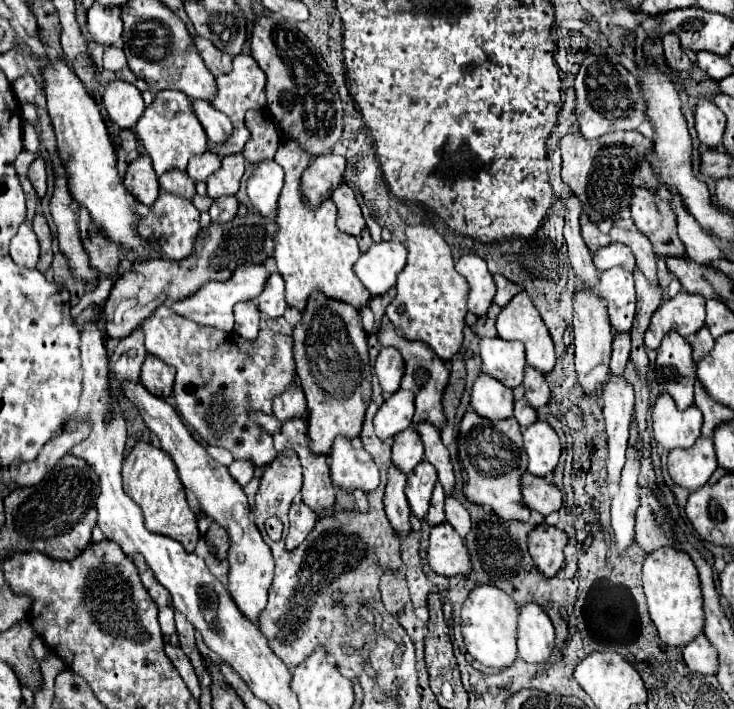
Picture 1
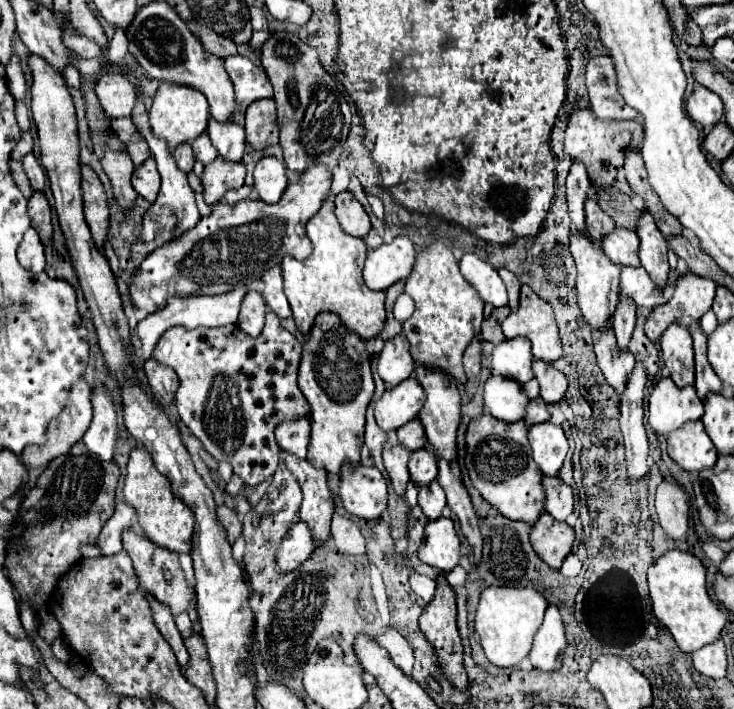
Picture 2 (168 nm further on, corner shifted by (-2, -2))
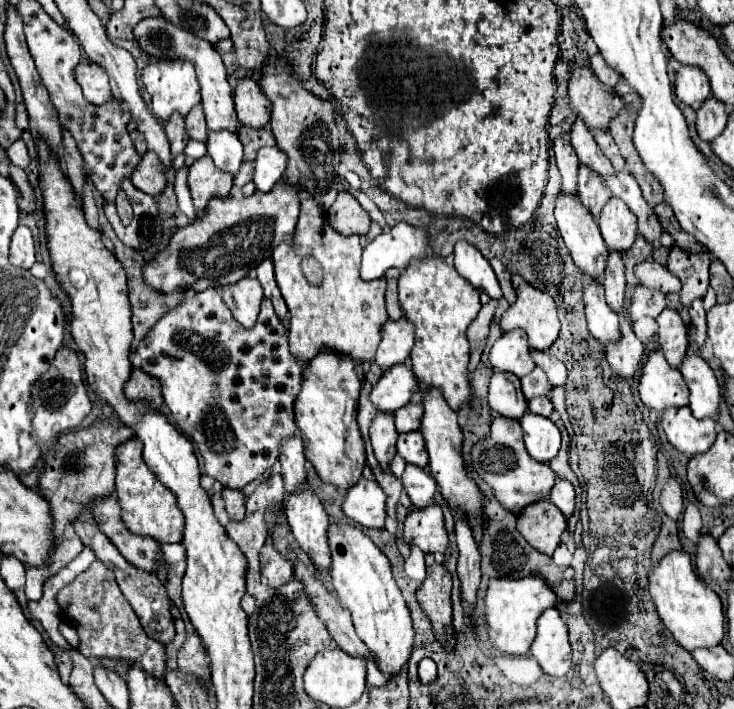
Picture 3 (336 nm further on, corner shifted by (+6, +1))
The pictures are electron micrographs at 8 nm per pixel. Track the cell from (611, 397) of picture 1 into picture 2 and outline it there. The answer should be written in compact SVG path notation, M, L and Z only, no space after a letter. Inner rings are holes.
M612 328L604 330L596 342L594 342L594 352L598 358L598 366L606 378L606 382L616 390L618 398L624 394L624 386L628 384L628 374L632 374L636 362L632 352L624 352L616 346L616 338Z

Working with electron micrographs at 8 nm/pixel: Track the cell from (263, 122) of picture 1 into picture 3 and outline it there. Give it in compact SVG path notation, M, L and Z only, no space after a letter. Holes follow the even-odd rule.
M244 77L238 81L234 89L234 103L236 103L236 113L242 125L260 129L268 125L270 121L270 101L268 97L262 95L260 83L256 83L250 77Z

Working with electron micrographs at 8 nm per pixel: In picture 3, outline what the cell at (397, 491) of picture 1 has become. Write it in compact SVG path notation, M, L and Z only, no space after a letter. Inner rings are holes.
M378 413L370 425L370 439L372 439L376 459L382 463L384 469L388 469L392 457L396 455L396 439L398 439L394 415Z

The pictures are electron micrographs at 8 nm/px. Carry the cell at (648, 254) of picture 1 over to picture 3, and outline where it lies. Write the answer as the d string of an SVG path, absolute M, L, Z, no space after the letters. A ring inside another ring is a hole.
M580 119L574 121L570 137L572 137L572 145L574 145L576 153L578 153L580 163L584 163L590 169L598 171L602 177L606 177L608 173L614 173L612 163L606 159L606 155L600 151L598 143L594 141L592 131Z

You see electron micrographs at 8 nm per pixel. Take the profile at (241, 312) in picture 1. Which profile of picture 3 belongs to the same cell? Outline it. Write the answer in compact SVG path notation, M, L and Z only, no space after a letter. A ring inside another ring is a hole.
M252 275L240 279L234 285L222 287L222 299L226 307L232 311L234 319L242 323L246 329L250 329L256 323L262 297L264 295L260 291L260 281Z

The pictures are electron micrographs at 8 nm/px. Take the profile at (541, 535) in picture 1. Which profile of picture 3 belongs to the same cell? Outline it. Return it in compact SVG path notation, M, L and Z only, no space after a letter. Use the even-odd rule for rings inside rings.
M550 499L532 503L532 507L524 507L524 511L518 515L518 531L534 549L544 555L554 553L554 549L560 545L564 529L566 517Z

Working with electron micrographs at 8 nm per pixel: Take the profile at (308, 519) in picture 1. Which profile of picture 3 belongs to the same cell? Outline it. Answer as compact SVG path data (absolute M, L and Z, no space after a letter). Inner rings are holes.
M268 541L260 551L260 571L270 587L280 587L292 577L292 563L282 557Z

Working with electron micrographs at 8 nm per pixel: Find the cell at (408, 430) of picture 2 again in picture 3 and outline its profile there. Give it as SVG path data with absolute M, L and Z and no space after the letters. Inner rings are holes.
M408 403L408 407L402 407L400 411L396 411L396 429L400 433L408 433L408 431L416 431L420 427L420 419L424 415L422 405L416 403Z

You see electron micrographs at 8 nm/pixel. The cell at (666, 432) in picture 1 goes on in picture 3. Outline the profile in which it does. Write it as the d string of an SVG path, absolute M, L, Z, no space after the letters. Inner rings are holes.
M660 349L652 351L642 365L638 393L644 405L654 411L664 411L666 407L688 405L688 387L682 381L678 367L672 367Z

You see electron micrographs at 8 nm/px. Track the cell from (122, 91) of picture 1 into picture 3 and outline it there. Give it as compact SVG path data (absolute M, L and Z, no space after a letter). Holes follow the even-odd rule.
M78 63L74 67L74 79L82 87L84 97L94 105L106 103L108 95L112 95L106 71L96 63Z

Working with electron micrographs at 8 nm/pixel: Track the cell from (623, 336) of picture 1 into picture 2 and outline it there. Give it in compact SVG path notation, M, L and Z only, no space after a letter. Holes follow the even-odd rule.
M620 298L618 308L612 314L612 330L614 330L618 346L622 350L628 348L628 342L630 342L632 332L634 332L634 324L636 324L636 308L634 308L634 304L628 302L626 298Z

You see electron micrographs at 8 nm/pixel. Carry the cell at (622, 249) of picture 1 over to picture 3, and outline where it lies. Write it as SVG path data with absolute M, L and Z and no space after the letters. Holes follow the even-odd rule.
M612 197L604 209L600 211L598 225L602 237L610 249L626 251L636 239L636 215L632 215L630 207L624 205L622 199Z

